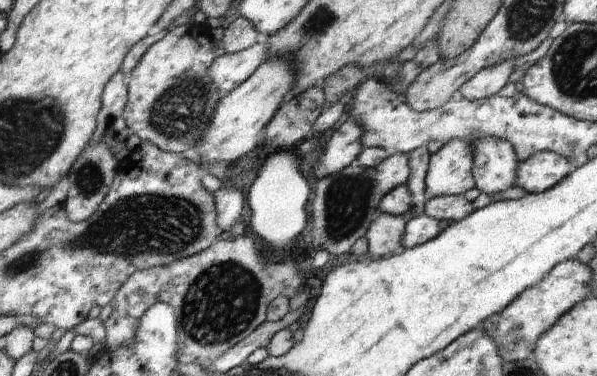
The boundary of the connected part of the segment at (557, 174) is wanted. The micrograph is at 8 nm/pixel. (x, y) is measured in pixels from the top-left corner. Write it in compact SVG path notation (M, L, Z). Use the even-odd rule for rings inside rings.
M541 151L517 163L515 185L521 187L526 194L539 194L545 189L556 185L556 183L563 177L566 177L571 171L570 164L561 155L551 151Z

